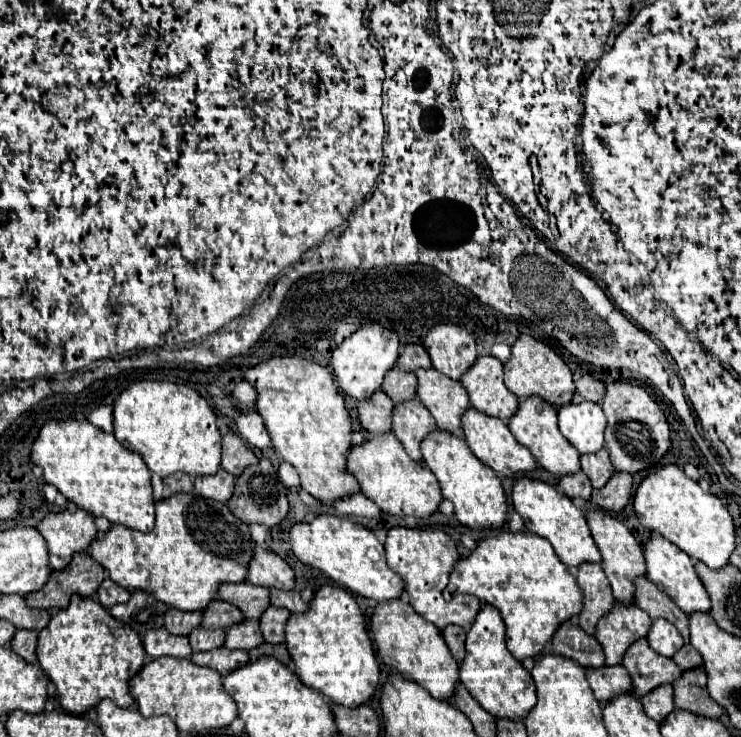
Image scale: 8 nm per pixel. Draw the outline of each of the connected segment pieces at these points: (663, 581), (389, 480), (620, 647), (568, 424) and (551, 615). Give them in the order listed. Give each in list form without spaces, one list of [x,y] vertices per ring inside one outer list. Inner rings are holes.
[[[653,535],[651,541],[645,545],[645,561],[647,561],[647,577],[661,589],[665,591],[679,609],[683,609],[687,615],[693,613],[709,613],[711,611],[711,599],[701,583],[701,579],[695,573],[693,561],[691,557],[681,551],[677,545],[673,545],[671,541],[663,539],[661,535]]]
[[[393,433],[375,435],[363,445],[353,447],[349,453],[349,473],[359,481],[361,493],[377,503],[387,515],[413,515],[417,519],[425,519],[433,515],[443,501],[437,477],[423,463],[413,461]]]
[[[615,601],[611,613],[607,613],[597,625],[597,641],[605,651],[607,665],[621,665],[621,655],[641,637],[647,637],[651,617],[635,605],[621,605]]]
[[[569,403],[559,409],[559,429],[579,453],[595,453],[603,443],[607,419],[597,403]]]
[[[497,531],[479,541],[477,549],[455,565],[443,597],[449,601],[458,593],[475,595],[501,611],[507,625],[507,649],[517,661],[541,655],[559,625],[579,615],[583,607],[583,591],[575,577],[557,559],[553,547],[533,533]]]

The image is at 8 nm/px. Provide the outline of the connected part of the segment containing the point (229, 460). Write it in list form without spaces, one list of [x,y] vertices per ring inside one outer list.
[[[227,433],[223,437],[223,461],[221,461],[221,467],[225,471],[229,471],[231,475],[239,477],[245,471],[245,467],[249,467],[253,463],[259,463],[259,459],[247,447],[247,443],[239,435]]]

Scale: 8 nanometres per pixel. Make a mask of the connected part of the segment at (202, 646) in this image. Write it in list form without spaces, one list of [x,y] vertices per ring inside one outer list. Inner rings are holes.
[[[203,627],[191,631],[189,635],[193,651],[211,651],[217,647],[223,647],[225,643],[225,631],[205,631]]]

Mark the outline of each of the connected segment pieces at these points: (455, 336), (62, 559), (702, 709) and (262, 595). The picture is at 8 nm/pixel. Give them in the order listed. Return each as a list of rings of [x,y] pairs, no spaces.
[[[457,325],[433,327],[427,333],[423,347],[429,353],[433,367],[455,381],[459,381],[461,375],[477,361],[475,339]]]
[[[77,509],[75,513],[49,513],[39,523],[39,533],[47,541],[53,569],[63,571],[69,567],[75,553],[87,551],[97,539],[97,525],[93,515]]]
[[[703,667],[687,671],[673,683],[673,689],[677,709],[685,709],[709,719],[719,719],[723,715],[723,707],[715,703],[707,691],[707,673]]]
[[[225,583],[219,589],[219,599],[235,603],[247,619],[259,619],[265,613],[265,607],[271,605],[269,589],[257,587],[251,583]]]

